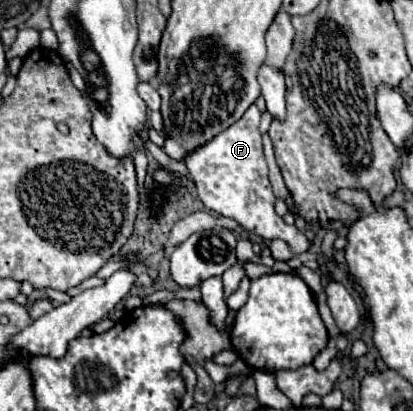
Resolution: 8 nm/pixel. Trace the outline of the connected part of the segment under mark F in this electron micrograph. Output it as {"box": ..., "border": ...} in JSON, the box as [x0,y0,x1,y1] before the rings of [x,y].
{"box":[187,105,309,253],"border":[[[251,105],[237,123],[233,123],[227,131],[211,139],[211,143],[199,147],[195,155],[189,155],[187,169],[197,185],[199,199],[207,209],[221,213],[223,217],[235,219],[243,229],[259,235],[261,239],[267,241],[283,239],[291,245],[293,253],[303,253],[309,249],[309,239],[301,231],[297,231],[295,225],[287,225],[275,213],[277,197],[273,195],[267,177],[267,163],[261,147],[259,119],[261,119],[261,111],[257,109],[257,105]]]}

